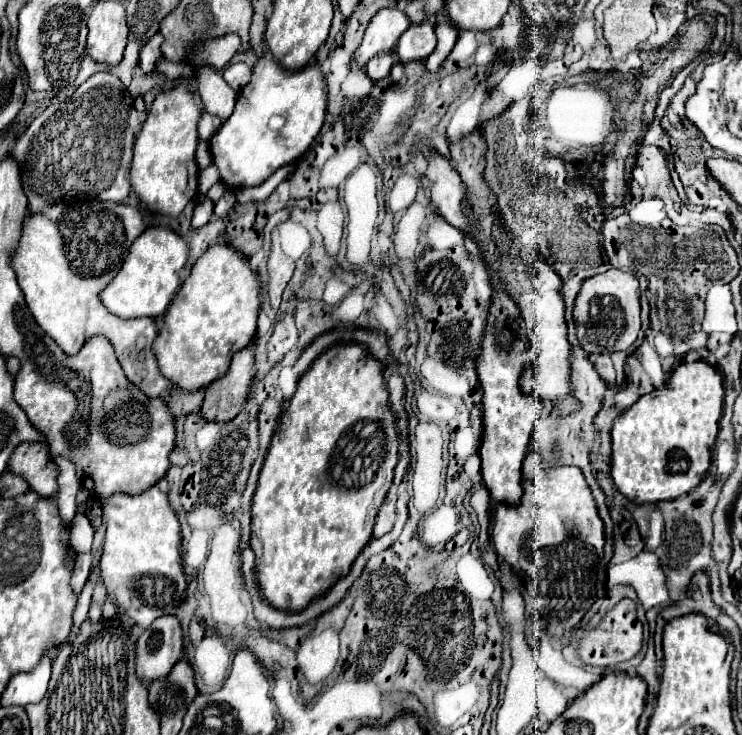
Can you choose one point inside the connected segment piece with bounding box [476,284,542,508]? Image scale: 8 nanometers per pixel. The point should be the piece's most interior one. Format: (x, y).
(508, 415)

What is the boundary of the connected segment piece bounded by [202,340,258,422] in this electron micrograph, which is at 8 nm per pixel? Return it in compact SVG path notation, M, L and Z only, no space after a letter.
M254 340L250 346L238 350L232 356L230 370L214 380L206 388L202 416L210 422L228 422L238 416L238 412L246 406L250 388L252 388L252 368L254 368L254 352L258 342Z

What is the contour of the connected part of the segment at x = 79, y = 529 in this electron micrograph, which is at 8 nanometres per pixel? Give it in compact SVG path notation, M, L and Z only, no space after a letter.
M76 514L74 522L68 528L70 534L70 546L78 554L86 554L92 548L92 536L94 528L90 526L90 520L84 514Z

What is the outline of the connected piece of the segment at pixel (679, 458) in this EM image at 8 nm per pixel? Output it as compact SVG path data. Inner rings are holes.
M704 360L682 362L670 374L662 390L642 396L634 406L622 412L612 426L612 478L616 488L634 504L656 504L674 500L694 490L712 464L712 448L718 434L718 422L724 406L724 384L720 372Z

